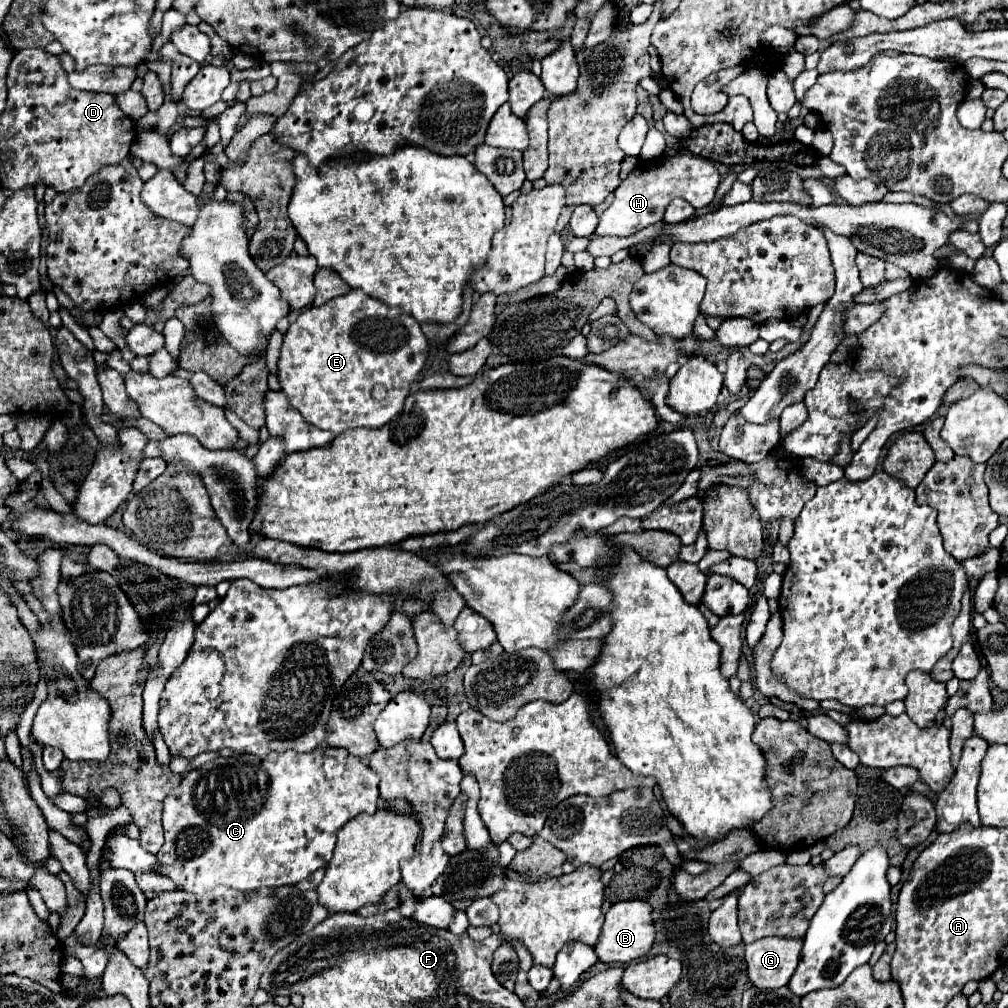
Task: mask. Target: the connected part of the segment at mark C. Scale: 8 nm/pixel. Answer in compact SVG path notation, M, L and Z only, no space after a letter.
M320 746L312 752L270 752L266 756L252 756L252 754L234 754L230 758L216 758L212 762L206 762L202 768L188 772L180 786L172 790L172 794L164 800L164 812L162 812L162 826L164 826L164 846L160 848L160 852L156 854L158 862L164 864L166 868L160 870L160 874L172 878L176 882L176 886L180 890L186 892L194 892L194 894L202 894L206 890L212 890L214 886L230 886L242 892L250 892L250 890L258 890L258 888L278 888L278 886L286 886L286 884L298 884L302 878L310 876L314 870L326 866L332 858L332 850L336 844L336 832L354 816L366 812L366 814L374 814L378 810L378 774L372 772L372 768L368 768L360 758L352 756L348 750L342 748L330 748L330 746Z

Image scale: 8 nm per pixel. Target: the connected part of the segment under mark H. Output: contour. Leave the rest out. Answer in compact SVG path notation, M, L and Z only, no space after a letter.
M680 152L676 156L662 156L658 160L640 164L628 178L614 190L614 202L604 210L598 222L598 236L630 236L638 230L662 220L666 206L674 198L688 200L694 208L704 208L712 202L716 186L722 176L712 160L702 160L692 152Z

